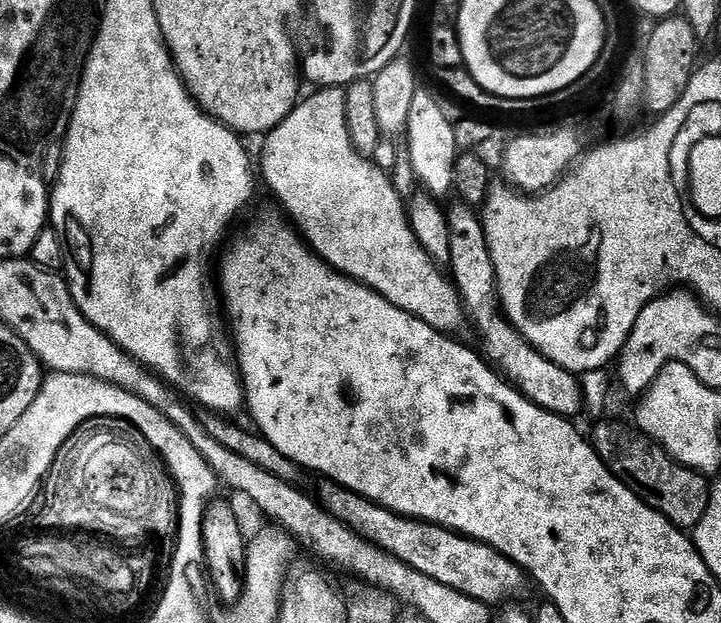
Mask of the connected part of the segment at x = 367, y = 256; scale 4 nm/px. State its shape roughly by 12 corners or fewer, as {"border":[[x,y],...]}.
{"border":[[335,87],[260,168],[320,259],[432,328],[459,292],[352,143]]}

